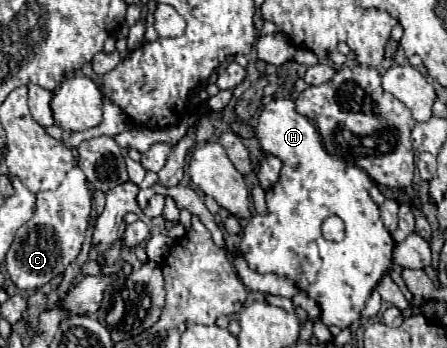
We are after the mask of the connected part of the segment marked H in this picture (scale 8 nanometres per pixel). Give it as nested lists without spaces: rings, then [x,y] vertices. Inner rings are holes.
[[[273,99],[263,107],[257,127],[257,139],[261,141],[261,149],[265,153],[271,153],[283,161],[283,169],[279,183],[275,183],[265,193],[269,213],[253,215],[243,229],[241,253],[253,271],[289,277],[301,291],[315,299],[321,307],[321,319],[327,327],[349,327],[353,321],[361,319],[365,301],[369,299],[379,279],[389,273],[393,265],[391,255],[395,241],[381,223],[379,207],[369,197],[369,187],[373,187],[373,181],[363,169],[347,165],[343,159],[329,155],[321,145],[317,127],[295,111],[295,103],[291,99]],[[329,215],[337,215],[345,221],[345,239],[341,243],[333,243],[321,237],[321,223]]]

